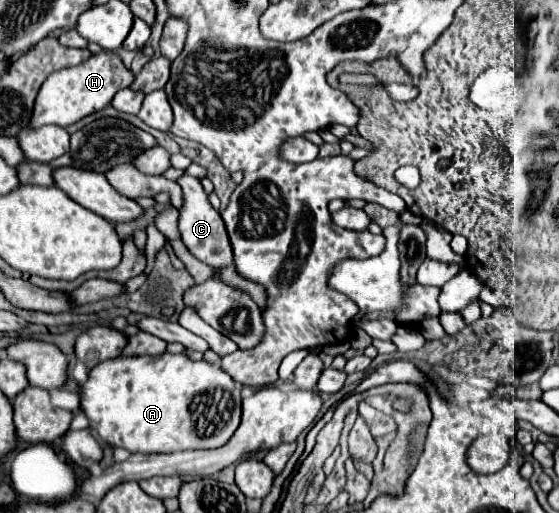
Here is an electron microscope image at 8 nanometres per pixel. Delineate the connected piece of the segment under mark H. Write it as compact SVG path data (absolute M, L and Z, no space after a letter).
M101 51L97 55L91 55L87 61L69 67L69 69L61 69L53 75L47 77L47 81L41 85L39 95L35 99L35 109L33 109L33 117L29 127L31 129L39 129L43 125L59 125L59 127L67 127L71 123L77 123L79 119L87 117L89 113L95 113L103 107L107 107L113 99L113 95L123 89L129 87L133 81L133 73L129 69L125 69L121 57L115 51Z

